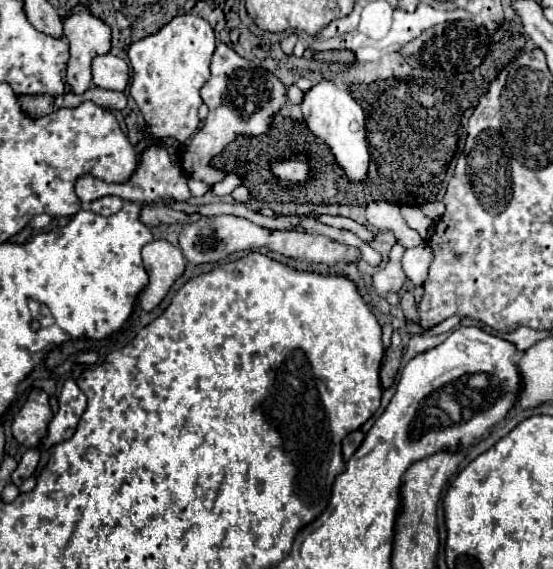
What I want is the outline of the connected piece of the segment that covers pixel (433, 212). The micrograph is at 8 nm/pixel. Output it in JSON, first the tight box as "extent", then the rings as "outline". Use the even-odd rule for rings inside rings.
{"extent":[422,202,444,222],"outline":[[[428,202],[428,204],[422,206],[422,210],[424,210],[424,214],[426,214],[430,220],[438,222],[438,220],[442,218],[442,214],[444,214],[444,202]]]}

